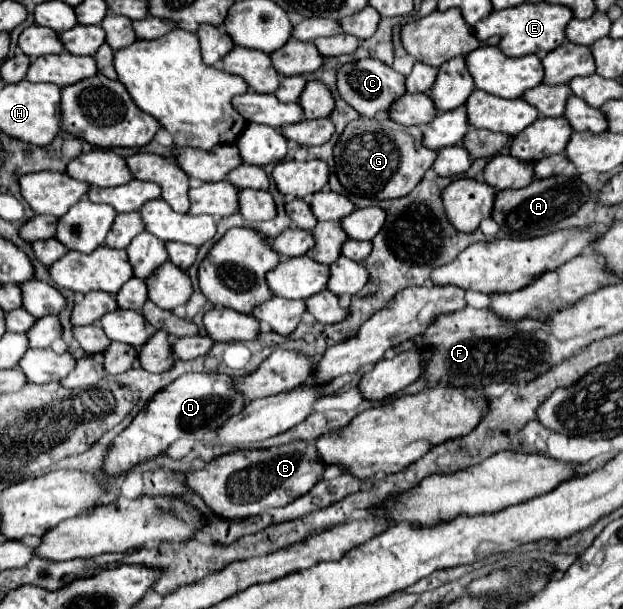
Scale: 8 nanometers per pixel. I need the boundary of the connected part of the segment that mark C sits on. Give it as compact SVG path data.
M367 58L367 60L357 60L351 64L345 64L339 74L337 74L337 90L339 96L351 104L361 116L375 118L377 112L389 112L391 104L405 94L405 76L389 68L387 64Z

